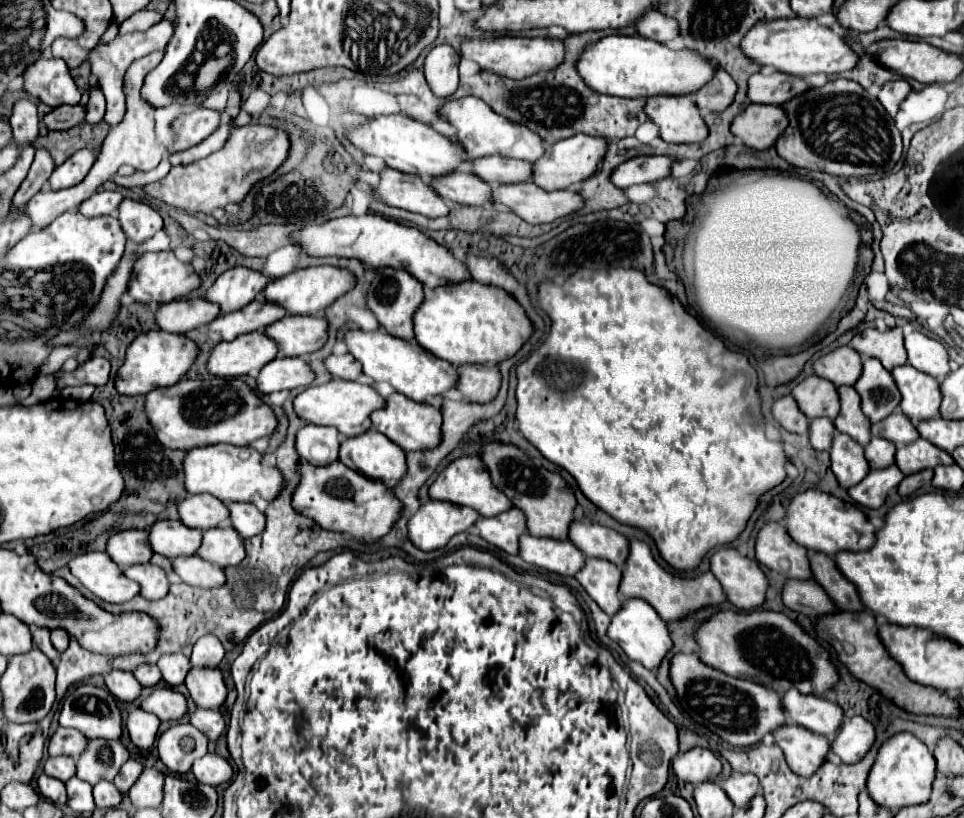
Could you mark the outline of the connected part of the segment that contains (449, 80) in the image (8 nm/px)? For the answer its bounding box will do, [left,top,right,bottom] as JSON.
[424,45,460,99]

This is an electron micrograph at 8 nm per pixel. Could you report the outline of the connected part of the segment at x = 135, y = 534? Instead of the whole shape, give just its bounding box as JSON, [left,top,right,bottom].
[106,531,154,567]

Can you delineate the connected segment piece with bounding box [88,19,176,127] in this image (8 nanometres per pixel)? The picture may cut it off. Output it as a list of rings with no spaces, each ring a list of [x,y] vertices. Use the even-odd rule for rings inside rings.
[[[162,19],[160,23],[156,23],[154,27],[150,27],[148,31],[144,33],[128,33],[128,35],[118,35],[114,41],[110,41],[108,45],[98,45],[92,49],[88,61],[90,61],[90,67],[92,67],[92,75],[98,77],[100,81],[100,89],[106,97],[106,115],[104,115],[104,121],[114,127],[122,121],[124,117],[124,111],[126,111],[126,103],[124,103],[124,91],[122,91],[122,79],[124,79],[124,73],[126,69],[130,67],[130,63],[134,59],[140,59],[152,51],[158,51],[158,49],[164,49],[168,45],[168,41],[172,39],[174,35],[174,23],[168,21],[168,19]]]

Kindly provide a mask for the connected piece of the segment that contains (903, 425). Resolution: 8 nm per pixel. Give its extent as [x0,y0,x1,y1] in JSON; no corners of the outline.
[872,413,920,447]

